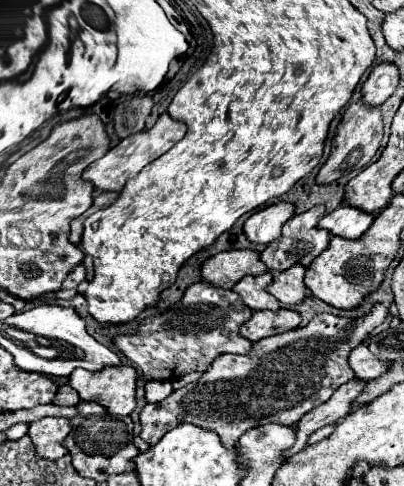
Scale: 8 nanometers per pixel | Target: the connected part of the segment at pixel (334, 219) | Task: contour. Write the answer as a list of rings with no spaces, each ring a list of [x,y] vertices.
[[[343,204],[331,214],[325,214],[319,220],[319,228],[325,228],[331,234],[341,238],[359,238],[373,224],[373,220],[375,220],[375,214]]]

